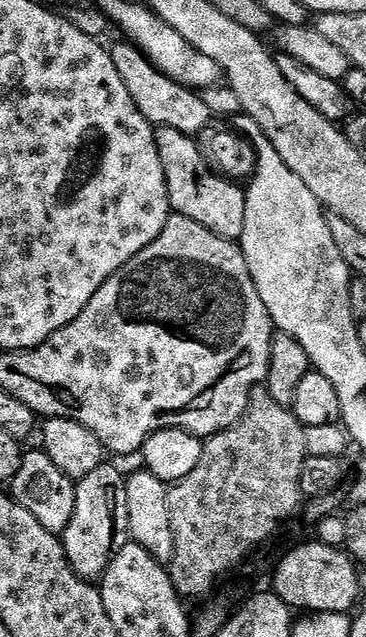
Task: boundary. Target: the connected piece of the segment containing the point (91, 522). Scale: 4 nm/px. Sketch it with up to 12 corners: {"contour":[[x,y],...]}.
{"contour":[[100,464],[75,486],[60,535],[70,570],[97,580],[115,549],[122,475]]}

